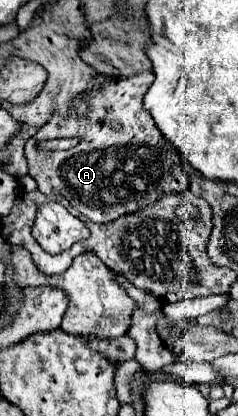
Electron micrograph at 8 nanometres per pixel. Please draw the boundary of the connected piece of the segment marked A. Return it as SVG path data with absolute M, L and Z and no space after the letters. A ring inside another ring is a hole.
M140 72L130 78L110 78L102 88L92 92L90 112L86 120L88 124L78 122L74 118L66 118L66 120L60 116L50 118L48 124L36 136L32 136L32 140L28 140L28 146L26 146L28 174L38 182L38 190L42 194L62 194L78 212L82 212L92 222L110 222L110 220L116 220L118 216L132 214L144 208L144 204L146 206L152 204L162 194L188 190L190 182L188 182L188 176L184 174L180 152L160 134L152 116L144 110L142 100L152 82L154 82L152 72ZM56 136L80 136L82 142L72 150L40 152L40 148L36 148L40 140L52 140Z

